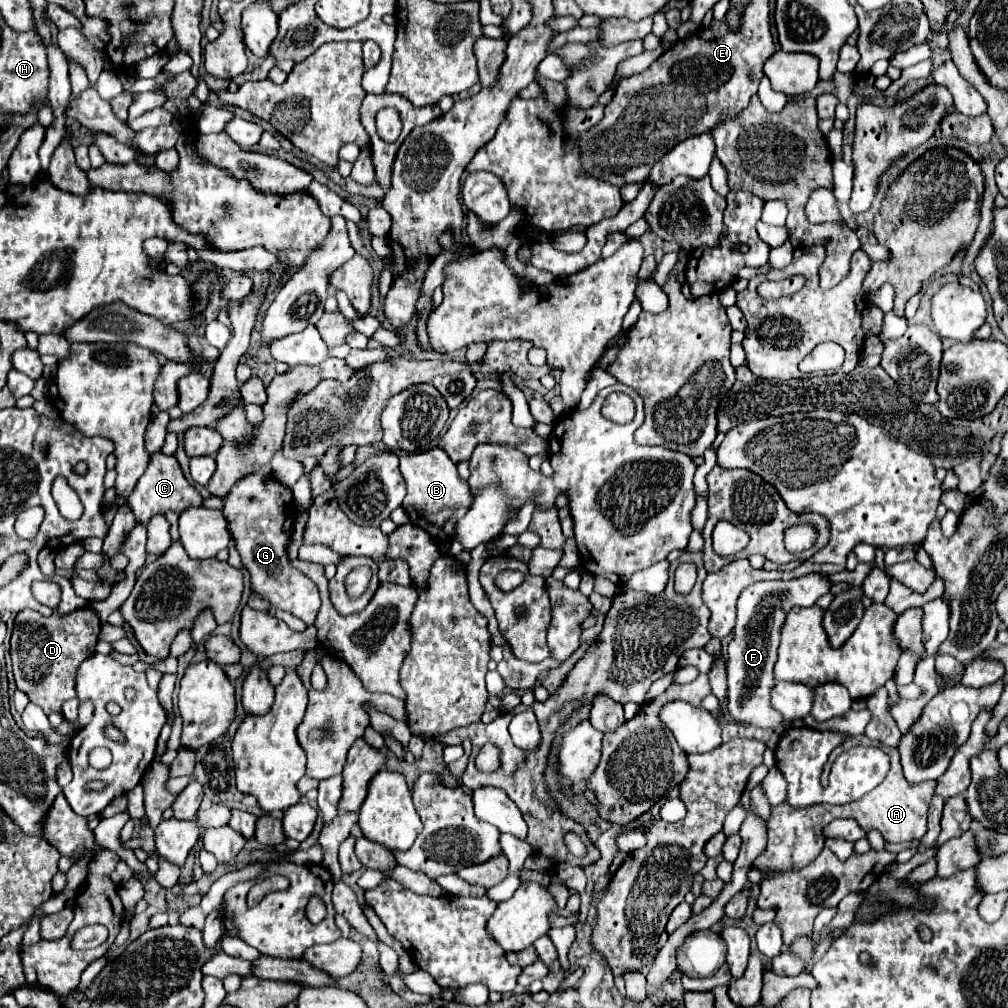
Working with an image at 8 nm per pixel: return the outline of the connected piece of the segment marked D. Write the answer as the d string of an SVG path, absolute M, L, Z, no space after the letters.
M78 608L64 616L58 612L52 616L42 616L34 610L18 612L10 640L16 686L26 692L30 702L38 704L46 714L62 714L62 704L76 696L76 670L90 654L94 654L98 634L100 620L92 608Z

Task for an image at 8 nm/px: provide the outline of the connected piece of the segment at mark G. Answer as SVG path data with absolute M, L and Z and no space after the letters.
M254 472L254 476L238 480L238 484L226 496L224 516L230 522L242 566L250 572L252 592L268 600L272 606L270 610L286 610L304 620L308 626L314 624L320 608L318 588L306 574L292 566L286 552L296 518L292 492L274 478L264 476L264 472Z

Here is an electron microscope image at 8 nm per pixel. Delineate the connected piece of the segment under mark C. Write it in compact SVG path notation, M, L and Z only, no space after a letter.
M156 452L152 458L150 458L150 464L146 468L146 472L140 476L136 488L132 490L132 494L128 496L128 506L130 510L134 512L136 520L140 524L148 524L152 520L152 516L156 514L164 514L168 510L174 510L174 512L182 512L182 508L188 508L188 506L200 506L202 504L202 496L200 492L190 486L190 482L184 478L182 470L180 470L180 464L174 456L166 456L162 452Z

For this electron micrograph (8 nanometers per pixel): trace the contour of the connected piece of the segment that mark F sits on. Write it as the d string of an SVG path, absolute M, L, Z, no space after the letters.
M812 572L792 580L762 580L750 584L740 594L734 638L728 644L728 660L726 660L728 698L730 698L728 710L732 718L736 718L742 724L772 728L774 732L778 732L782 714L772 708L770 694L776 684L774 664L776 664L776 650L780 644L782 620L792 606L814 606L818 598L830 592L830 588L832 582L828 574Z

